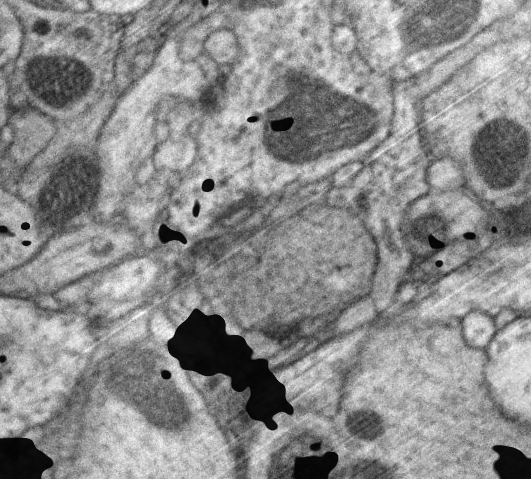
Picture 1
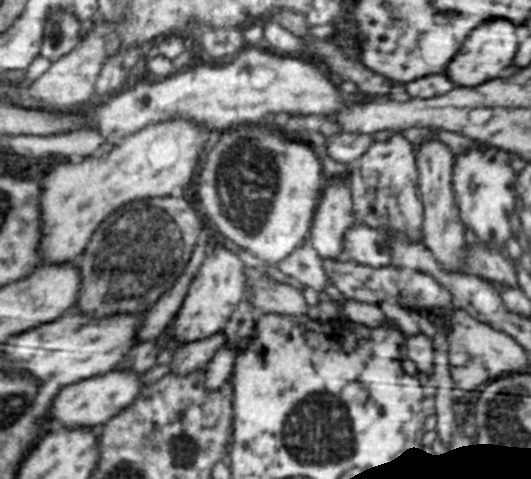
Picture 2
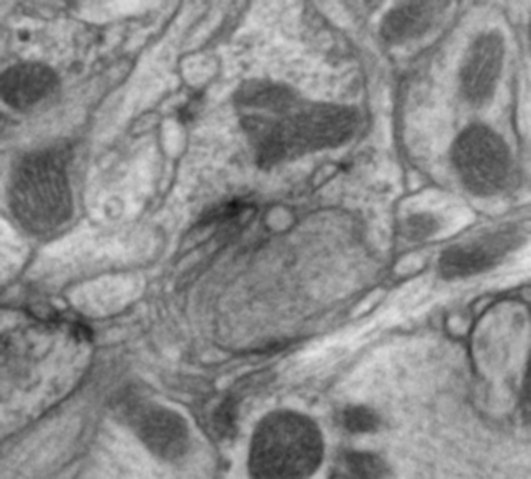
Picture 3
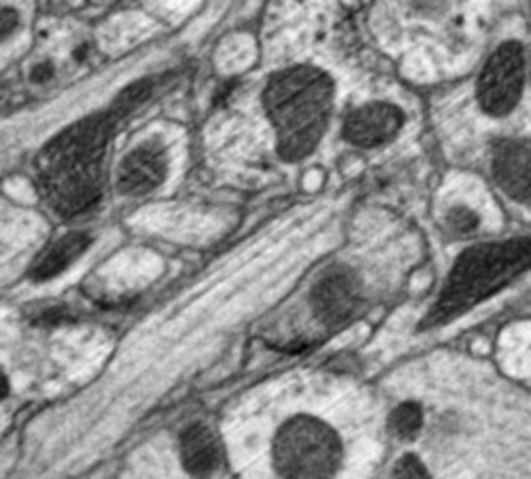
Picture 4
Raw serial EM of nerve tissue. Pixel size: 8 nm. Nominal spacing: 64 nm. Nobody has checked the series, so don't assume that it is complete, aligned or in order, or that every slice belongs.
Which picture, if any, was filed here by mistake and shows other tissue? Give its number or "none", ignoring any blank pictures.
2

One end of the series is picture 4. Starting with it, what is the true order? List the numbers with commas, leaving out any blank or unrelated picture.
4, 3, 1

